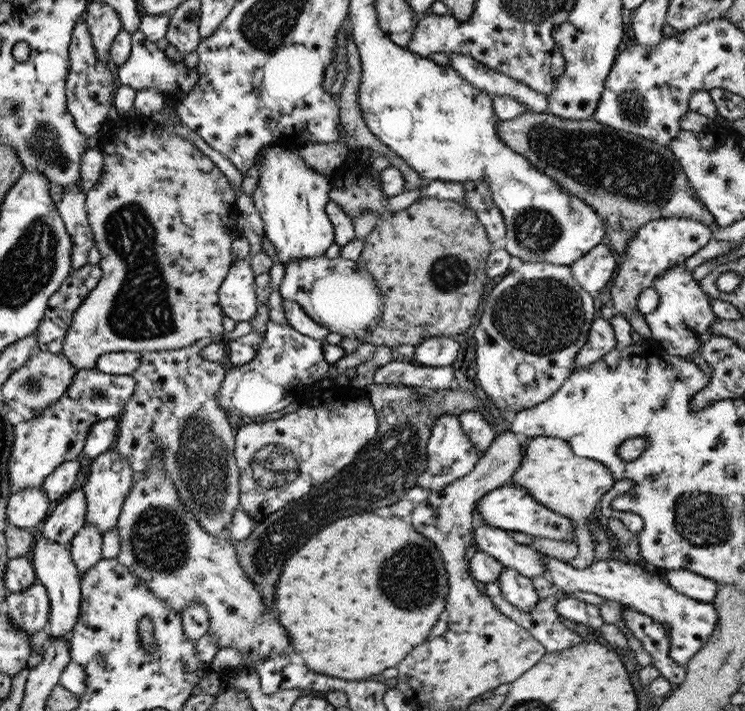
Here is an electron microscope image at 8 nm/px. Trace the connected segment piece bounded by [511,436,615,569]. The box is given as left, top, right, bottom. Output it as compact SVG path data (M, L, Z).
M536 436L536 438L527 438L524 445L526 448L524 448L522 464L512 474L511 482L528 489L528 493L546 508L576 522L576 536L574 537L578 545L578 555L569 564L576 569L584 569L592 565L595 561L595 545L589 530L582 530L585 526L579 523L591 518L594 512L599 510L602 496L614 486L614 475L604 464L572 452L565 440Z

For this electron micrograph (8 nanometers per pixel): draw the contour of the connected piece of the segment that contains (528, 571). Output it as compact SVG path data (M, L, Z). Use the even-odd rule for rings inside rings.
M481 523L474 528L474 543L479 551L492 556L507 568L514 568L529 579L538 575L546 576L547 560L532 546L520 544L504 529Z

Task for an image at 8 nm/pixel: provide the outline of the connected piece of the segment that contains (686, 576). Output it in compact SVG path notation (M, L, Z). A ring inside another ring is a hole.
M678 569L662 571L665 580L676 592L698 602L712 603L716 598L719 586L714 580L708 580L690 570Z

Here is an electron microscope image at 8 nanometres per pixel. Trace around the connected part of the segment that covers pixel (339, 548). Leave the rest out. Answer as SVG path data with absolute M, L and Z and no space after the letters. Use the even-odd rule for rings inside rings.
M370 511L336 520L330 526L326 526L324 530L320 530L316 536L312 536L284 564L284 572L282 572L282 576L278 580L278 586L276 586L276 612L278 612L280 624L284 624L286 630L290 632L294 650L306 660L310 670L348 681L369 679L370 676L376 676L376 674L384 672L386 668L396 667L398 663L408 656L408 652L414 646L418 646L429 639L428 637L430 631L434 628L434 624L438 622L438 619L445 612L446 597L448 596L448 571L446 571L442 558L434 541L418 532L412 523L393 517L390 514Z

